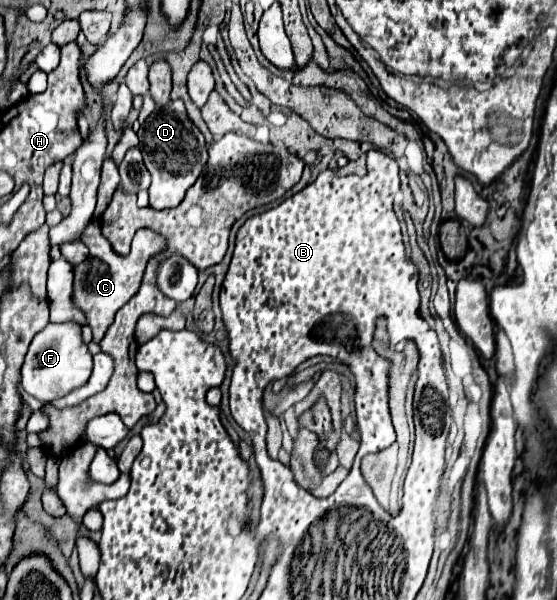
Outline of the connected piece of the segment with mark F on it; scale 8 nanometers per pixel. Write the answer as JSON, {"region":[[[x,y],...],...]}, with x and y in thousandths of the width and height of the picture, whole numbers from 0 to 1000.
{"region":[[[86,538],[54,572],[39,608],[39,648],[86,672],[140,648],[165,618],[165,592],[147,568],[147,545],[136,538]]]}

